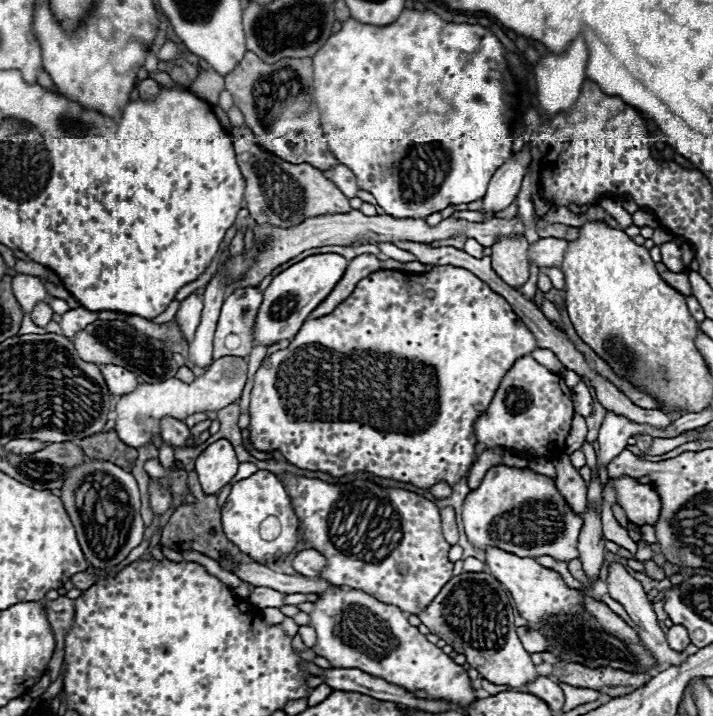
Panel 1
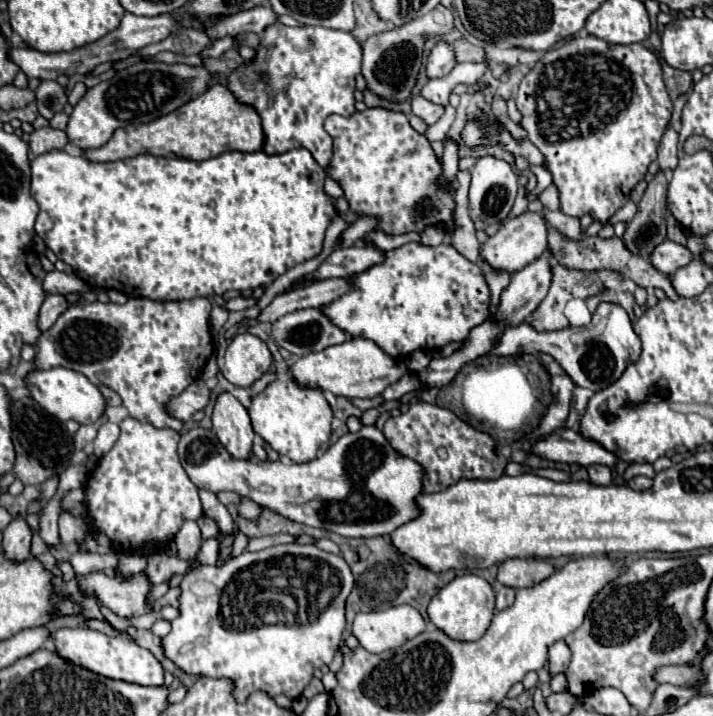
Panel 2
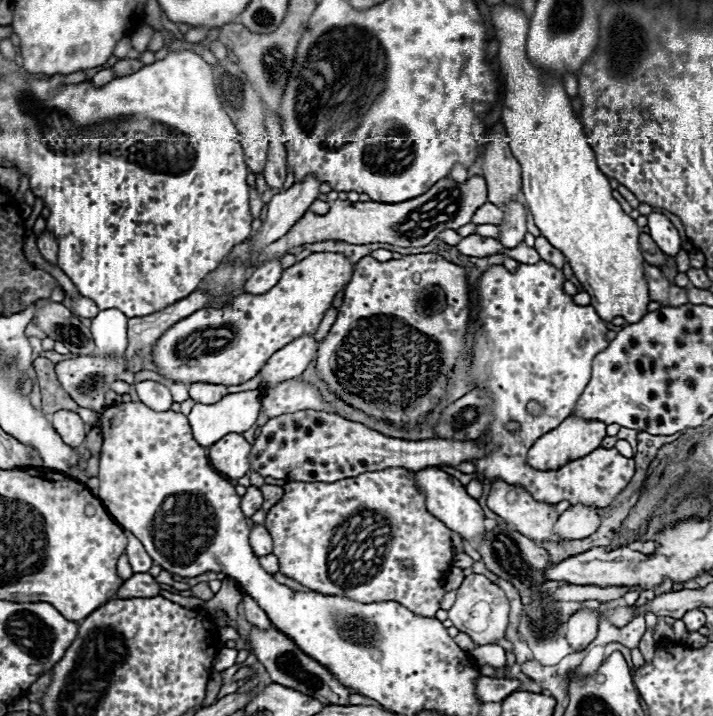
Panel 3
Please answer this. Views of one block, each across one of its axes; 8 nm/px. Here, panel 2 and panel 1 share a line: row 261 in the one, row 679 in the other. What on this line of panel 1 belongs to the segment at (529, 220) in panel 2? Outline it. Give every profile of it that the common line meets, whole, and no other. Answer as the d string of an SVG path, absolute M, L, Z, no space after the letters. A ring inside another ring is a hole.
M462 572L460 576L452 576L452 580L440 590L440 594L430 602L426 610L418 614L424 626L428 626L430 634L436 634L438 638L446 640L458 654L466 656L466 662L480 672L480 676L492 684L504 684L516 692L522 692L522 688L536 680L536 668L530 660L530 654L522 648L518 636L516 636L516 626L514 626L514 614L510 606L510 598L506 588L488 572L480 574L466 574Z

